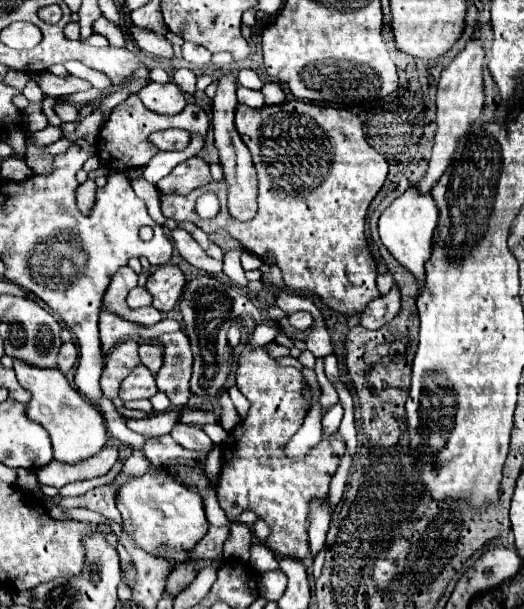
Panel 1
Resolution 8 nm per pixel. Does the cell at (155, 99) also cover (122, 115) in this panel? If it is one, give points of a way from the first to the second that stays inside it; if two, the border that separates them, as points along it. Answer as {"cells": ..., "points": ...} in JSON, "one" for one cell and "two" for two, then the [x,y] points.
{"cells":"two","points":[[138,94],[138,97],[140,97],[142,103],[148,109],[159,114],[173,115],[181,113],[186,108],[187,103]]}

